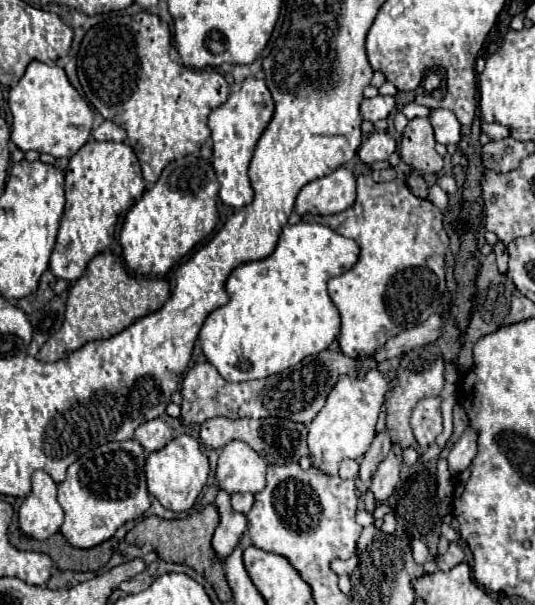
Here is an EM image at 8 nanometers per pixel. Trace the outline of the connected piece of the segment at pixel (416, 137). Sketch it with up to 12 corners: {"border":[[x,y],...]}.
{"border":[[428,119],[408,121],[400,157],[414,169],[407,183],[426,199],[424,173],[444,165]]}

